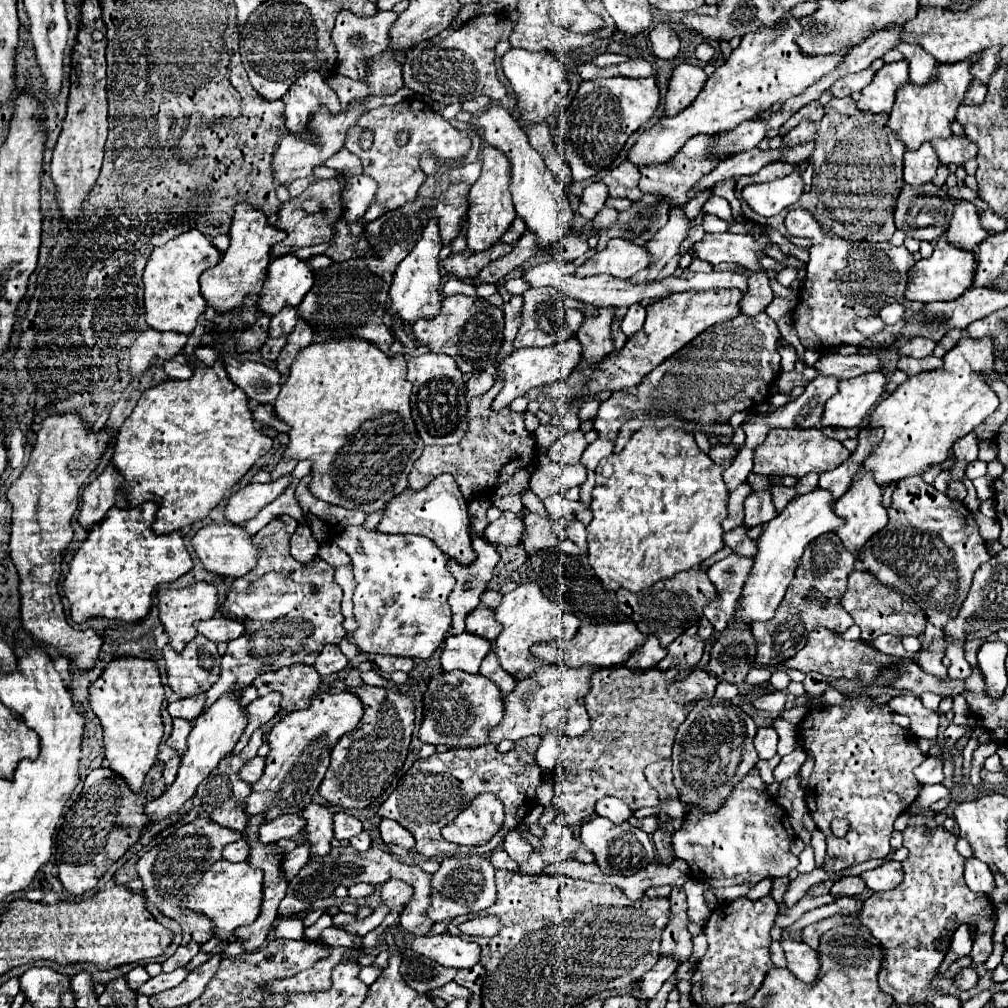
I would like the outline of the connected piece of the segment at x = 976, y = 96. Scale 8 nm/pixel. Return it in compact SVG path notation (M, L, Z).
M974 80L962 100L962 104L982 104L986 96L986 86L980 80Z

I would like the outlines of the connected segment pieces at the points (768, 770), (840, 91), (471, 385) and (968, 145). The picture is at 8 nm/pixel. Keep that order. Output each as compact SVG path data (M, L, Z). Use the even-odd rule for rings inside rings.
M776 754L774 758L770 758L770 760L758 760L758 768L760 768L760 778L766 782L766 784L772 784L774 782L774 776L772 776L772 772L774 772L774 768L778 766L778 762L780 762L780 756Z
M866 68L866 70L860 70L856 74L848 74L848 76L840 78L838 82L834 82L834 86L830 90L836 98L850 96L852 92L860 92L862 88L866 88L866 84L870 84L872 78L874 78L872 68Z
M478 370L466 382L466 388L468 388L466 396L472 398L472 396L478 396L478 394L484 394L492 388L492 384L494 384L494 374L488 372L488 370Z
M950 136L950 138L934 138L932 140L934 150L940 158L942 164L950 166L950 164L964 164L968 158L978 154L978 146L968 140L966 136Z

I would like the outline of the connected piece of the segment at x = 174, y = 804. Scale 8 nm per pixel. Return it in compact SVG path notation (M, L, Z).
M226 692L222 694L214 706L208 706L196 720L194 720L194 726L192 726L192 732L188 736L188 750L186 754L182 756L182 764L180 764L180 770L176 774L176 780L174 784L156 800L152 800L148 806L146 806L146 812L148 812L148 818L150 822L156 822L156 820L162 820L166 818L168 814L172 812L180 812L182 804L194 796L198 784L218 766L218 762L228 756L238 738L242 736L244 728L248 724L248 718L246 718L246 710L240 706L240 694L238 692Z

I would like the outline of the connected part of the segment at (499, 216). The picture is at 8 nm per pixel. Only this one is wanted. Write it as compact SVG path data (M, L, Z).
M486 146L482 150L482 174L480 178L470 186L468 192L468 248L472 252L488 250L494 242L500 240L500 236L508 230L512 220L516 218L516 210L512 206L512 196L510 196L510 160L502 150L494 146Z

